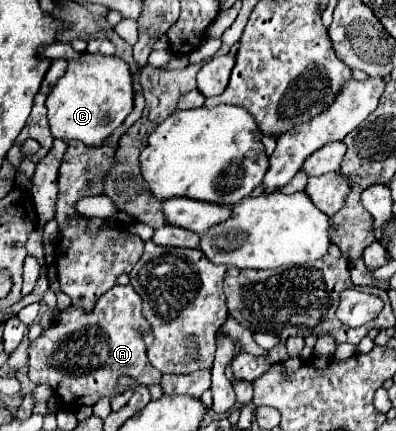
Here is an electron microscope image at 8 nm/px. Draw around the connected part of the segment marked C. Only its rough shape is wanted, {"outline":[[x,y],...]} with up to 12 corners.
{"outline":[[120,57],[68,59],[46,97],[54,139],[104,143],[134,107]]}

